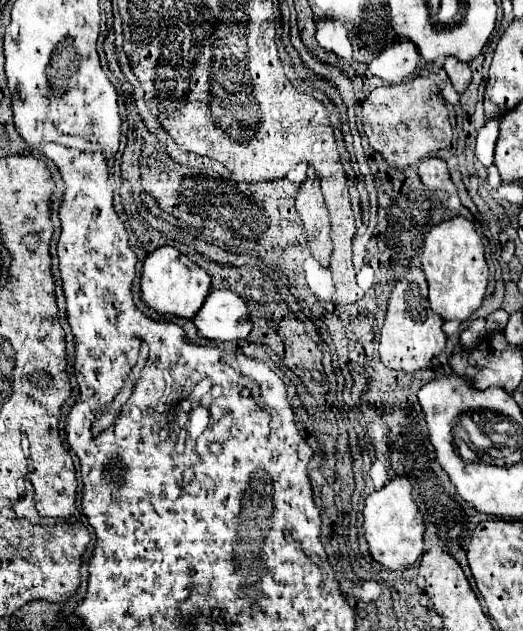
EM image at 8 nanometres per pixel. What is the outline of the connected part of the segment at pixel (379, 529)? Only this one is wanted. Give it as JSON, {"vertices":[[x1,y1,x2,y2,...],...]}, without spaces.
{"vertices":[[404,477,392,479,380,491,366,497,364,503,364,539,368,541,368,551,372,559,388,569,408,569,424,553,424,521,422,513,412,499,410,483]]}

